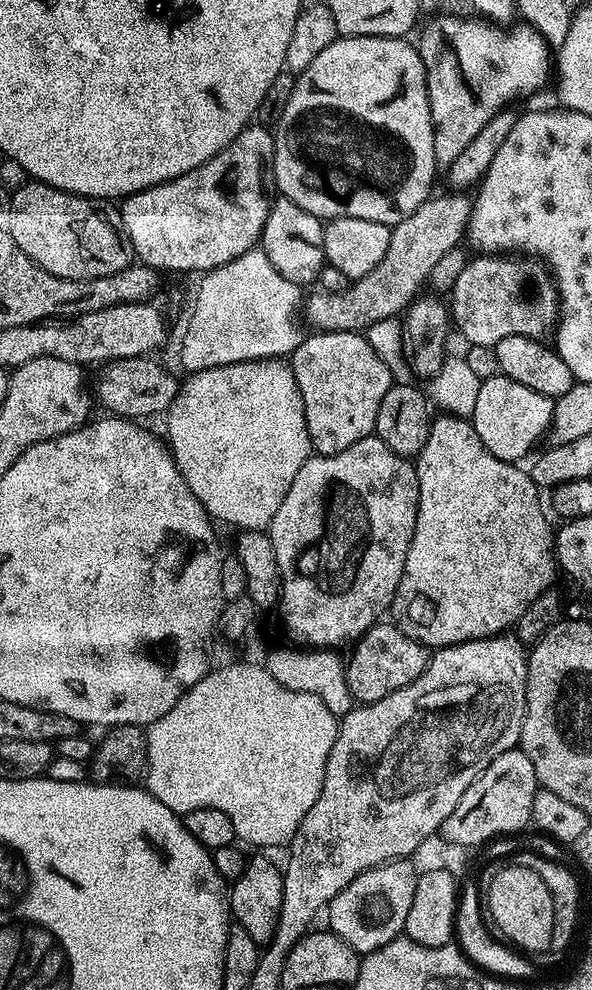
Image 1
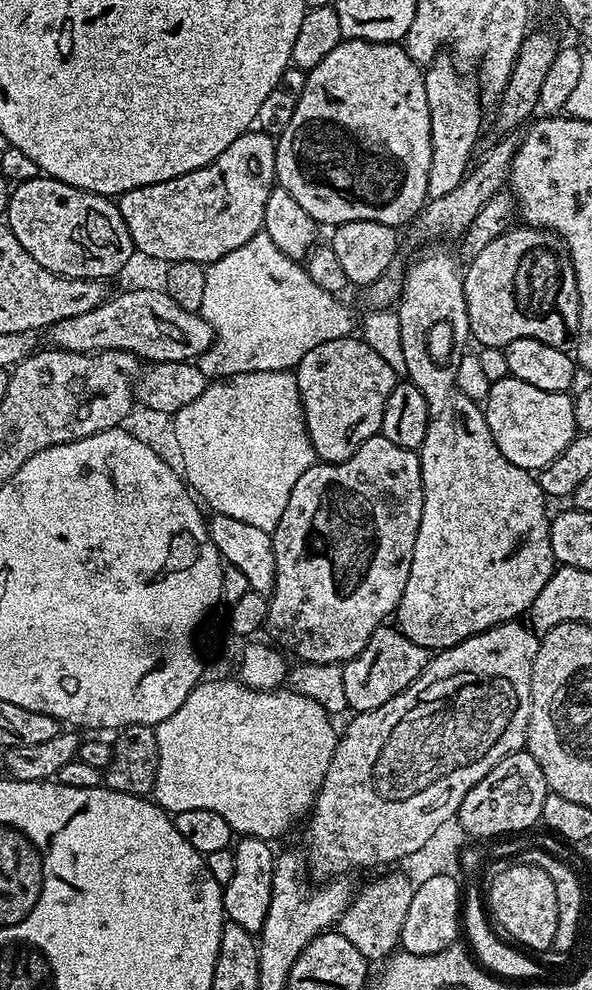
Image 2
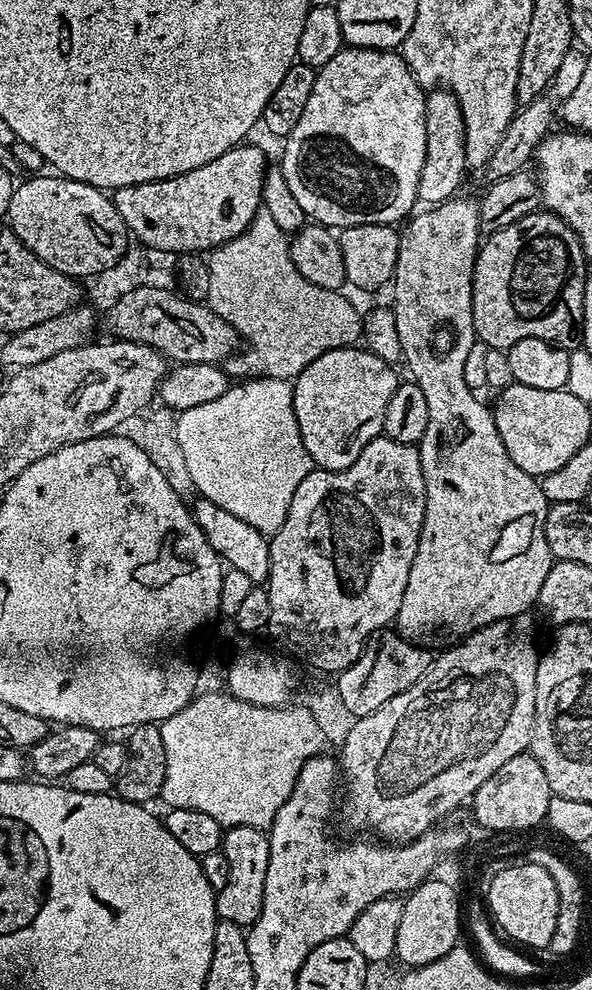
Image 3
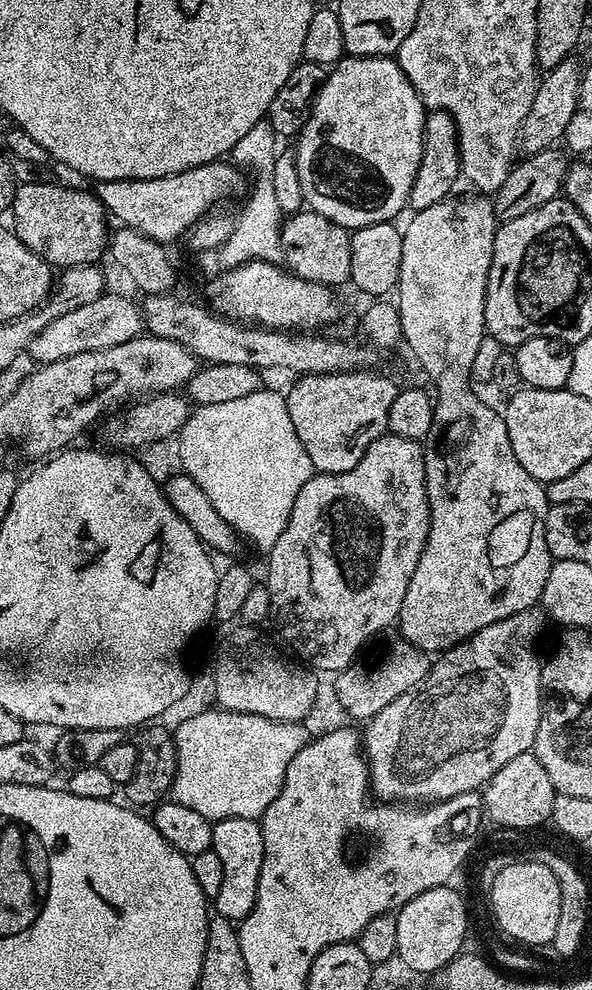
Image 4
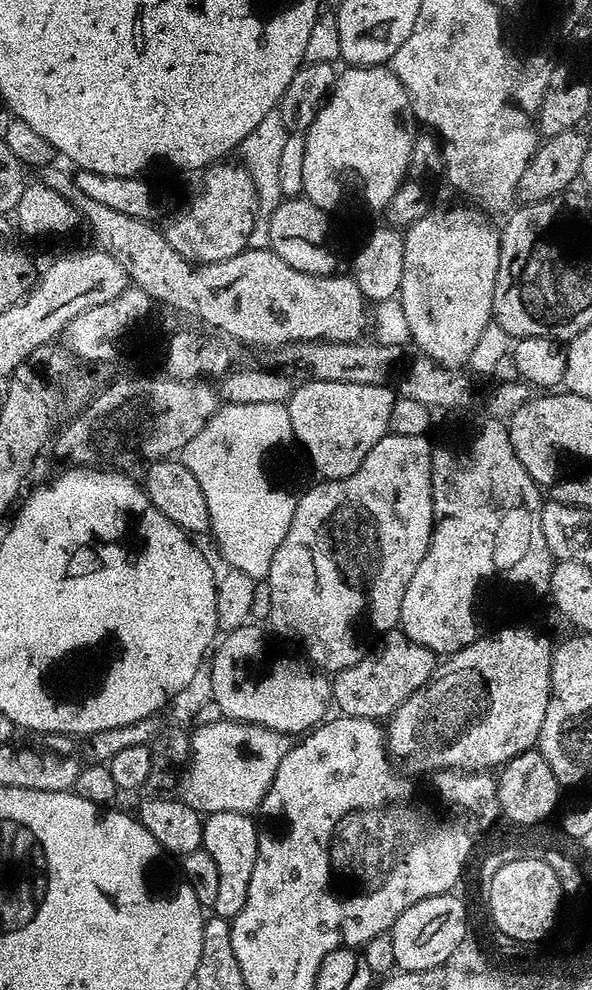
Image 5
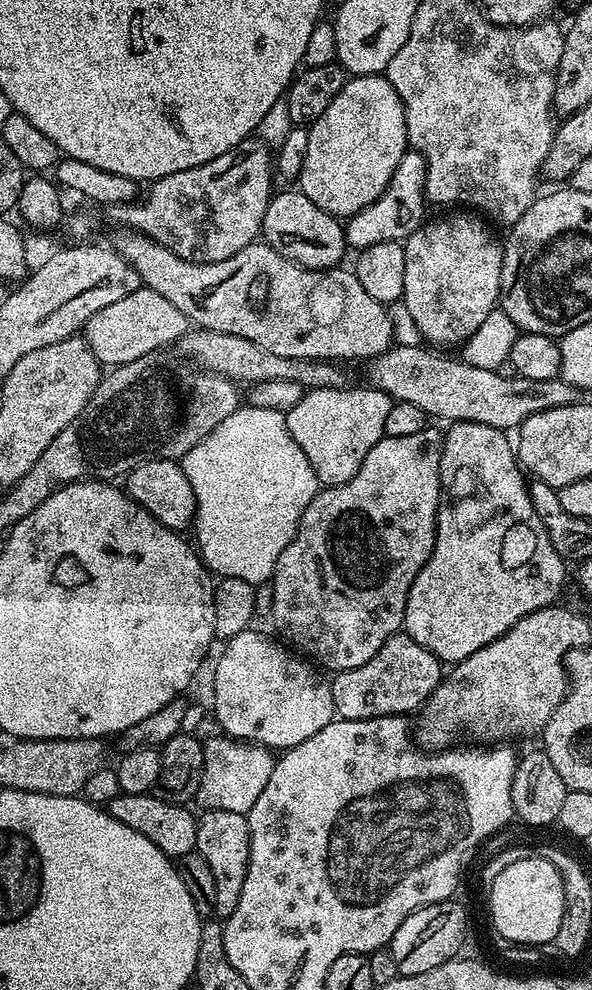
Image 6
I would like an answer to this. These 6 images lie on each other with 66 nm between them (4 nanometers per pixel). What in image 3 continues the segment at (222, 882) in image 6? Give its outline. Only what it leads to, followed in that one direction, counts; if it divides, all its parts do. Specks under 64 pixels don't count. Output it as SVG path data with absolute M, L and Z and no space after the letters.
M234 826L224 833L222 851L230 862L226 886L216 892L216 915L247 929L262 914L262 898L266 890L266 866L270 862L270 842L267 831L254 826Z

